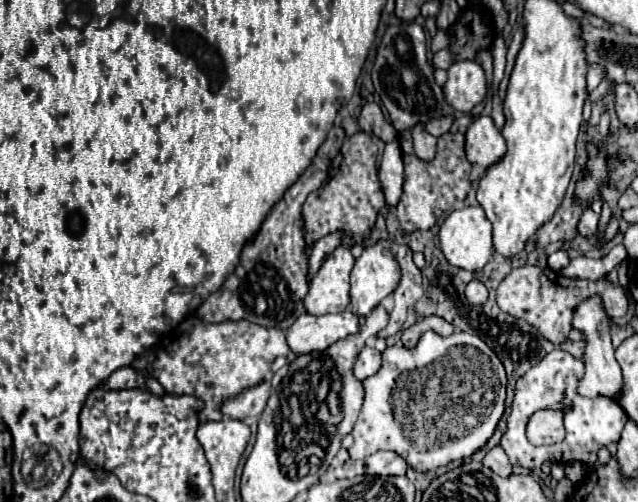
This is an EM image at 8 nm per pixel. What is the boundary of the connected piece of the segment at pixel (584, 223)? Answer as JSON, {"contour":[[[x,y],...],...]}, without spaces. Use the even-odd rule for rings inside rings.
{"contour":[[[587,209],[583,215],[581,215],[581,219],[579,219],[579,233],[583,233],[583,235],[587,235],[587,237],[591,237],[591,235],[595,235],[597,233],[597,221],[599,221],[599,215],[597,213],[593,213],[591,209]]]}

